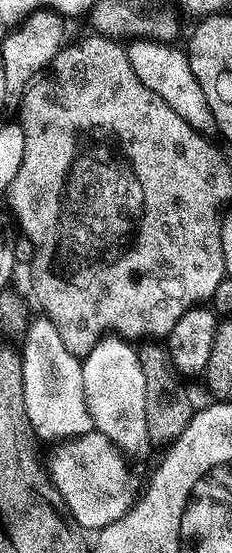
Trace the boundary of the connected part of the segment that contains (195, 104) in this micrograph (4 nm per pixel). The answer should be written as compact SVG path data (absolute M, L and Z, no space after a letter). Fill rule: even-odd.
M133 39L128 42L125 54L127 59L131 59L135 75L139 75L139 83L155 91L159 99L163 99L163 103L183 119L183 123L190 125L196 133L216 134L215 115L211 115L207 95L203 95L203 87L199 87L199 79L195 79L195 71L191 71L186 50L175 46L160 39Z

